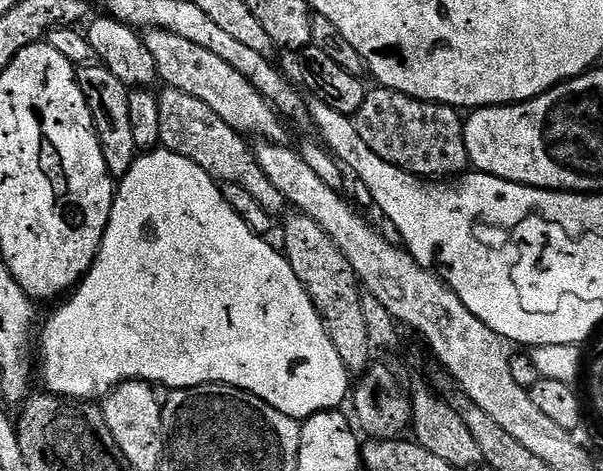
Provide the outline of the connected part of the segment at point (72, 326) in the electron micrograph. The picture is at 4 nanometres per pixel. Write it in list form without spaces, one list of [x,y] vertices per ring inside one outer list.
[[[161,147],[135,156],[132,167],[117,182],[108,227],[92,267],[61,302],[63,305],[47,319],[46,326],[43,329],[41,326],[42,381],[46,384],[43,386],[51,393],[59,393],[61,397],[94,401],[111,393],[124,381],[149,381],[158,387],[167,385],[170,391],[191,389],[197,385],[231,385],[256,395],[268,403],[268,407],[276,407],[276,411],[295,419],[305,419],[326,410],[337,410],[342,405],[341,401],[345,397],[347,400],[351,392],[352,375],[344,363],[340,363],[340,354],[336,352],[336,347],[332,347],[332,339],[328,339],[328,331],[308,291],[304,291],[300,279],[296,279],[296,271],[292,271],[285,252],[277,248],[274,250],[268,241],[265,236],[250,229],[245,219],[225,201],[219,182],[196,167],[192,159],[184,159],[184,155]]]

